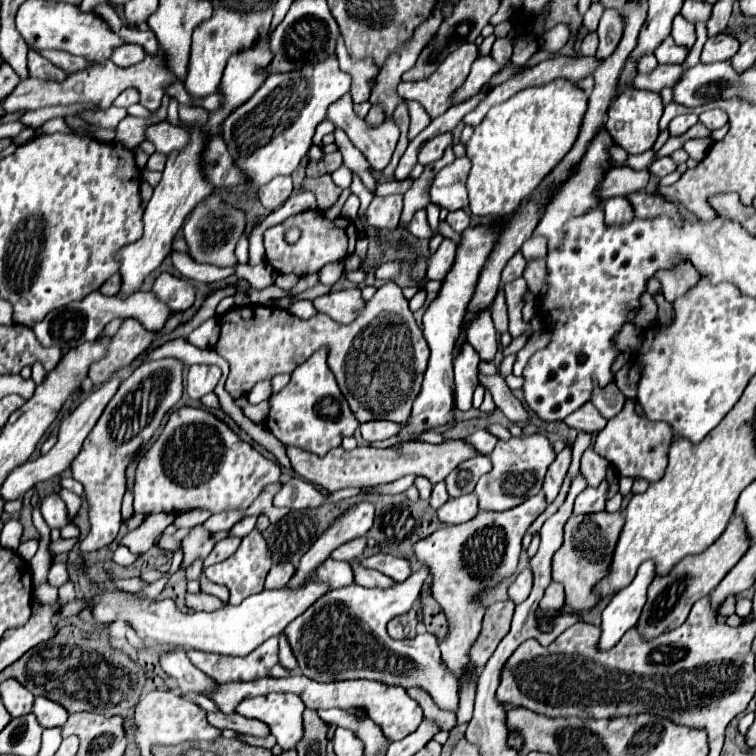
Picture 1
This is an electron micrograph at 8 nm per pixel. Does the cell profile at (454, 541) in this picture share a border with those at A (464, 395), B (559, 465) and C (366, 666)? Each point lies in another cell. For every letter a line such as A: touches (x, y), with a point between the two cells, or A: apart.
A: apart
B: touches (545, 497)
C: touches (445, 664)

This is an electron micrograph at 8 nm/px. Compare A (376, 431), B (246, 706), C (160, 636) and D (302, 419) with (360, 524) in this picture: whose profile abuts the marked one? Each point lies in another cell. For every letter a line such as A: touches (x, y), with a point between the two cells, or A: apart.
A: apart
B: apart
C: touches (298, 586)
D: apart

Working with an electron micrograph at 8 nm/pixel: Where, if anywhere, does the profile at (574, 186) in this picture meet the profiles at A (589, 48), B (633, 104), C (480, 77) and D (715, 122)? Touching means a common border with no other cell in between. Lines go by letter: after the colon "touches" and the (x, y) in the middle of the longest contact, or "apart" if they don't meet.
A: apart
B: touches (609, 135)
C: apart
D: apart

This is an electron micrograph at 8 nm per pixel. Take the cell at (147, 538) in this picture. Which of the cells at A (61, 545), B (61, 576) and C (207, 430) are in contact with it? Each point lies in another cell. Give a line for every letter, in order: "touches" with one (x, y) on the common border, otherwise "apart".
A: apart
B: apart
C: touches (162, 512)

